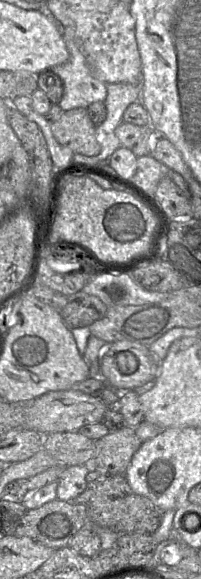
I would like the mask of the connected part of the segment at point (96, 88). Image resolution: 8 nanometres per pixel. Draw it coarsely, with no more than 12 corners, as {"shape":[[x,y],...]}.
{"shape":[[63,29],[69,58],[49,69],[63,83],[63,111],[104,102],[106,84],[92,75],[75,43]]}

